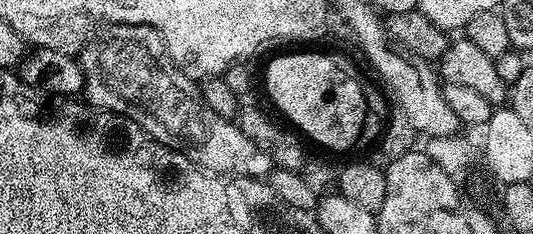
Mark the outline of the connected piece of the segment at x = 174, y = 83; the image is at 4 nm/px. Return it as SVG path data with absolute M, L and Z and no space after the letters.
M112 24L104 32L107 33L100 40L92 39L77 57L79 65L83 67L83 92L90 107L115 112L126 118L160 146L180 152L205 172L213 172L216 176L270 177L273 165L269 154L265 154L265 150L257 150L257 146L249 142L245 134L241 134L238 123L221 118L209 110L202 87L190 80L167 57L167 47L157 29L144 24Z

